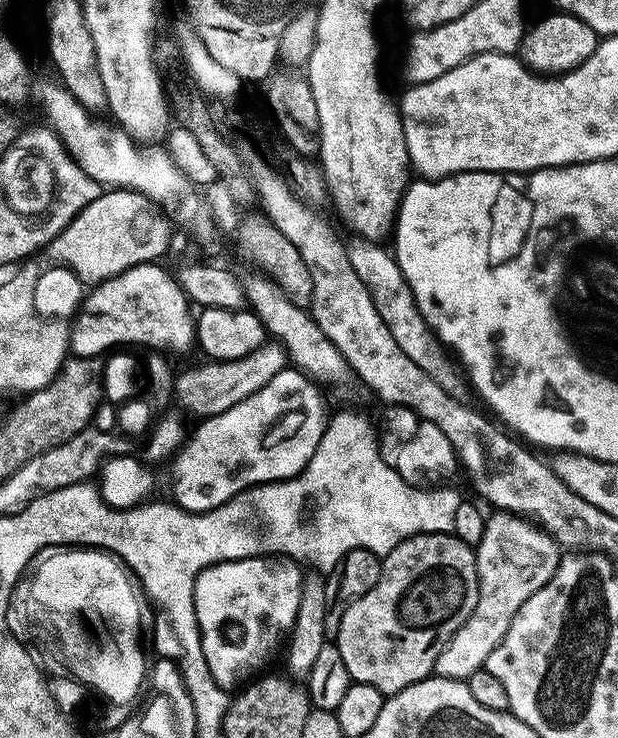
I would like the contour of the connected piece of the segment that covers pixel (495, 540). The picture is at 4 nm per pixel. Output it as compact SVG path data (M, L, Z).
M507 510L493 511L487 517L484 537L480 544L475 545L474 551L480 583L478 602L474 602L470 618L462 622L442 654L438 654L434 669L437 676L465 682L487 665L498 642L506 638L506 630L510 630L510 622L514 614L518 614L522 602L526 602L530 594L538 594L538 590L550 582L554 570L558 570L562 555L560 545L539 523Z

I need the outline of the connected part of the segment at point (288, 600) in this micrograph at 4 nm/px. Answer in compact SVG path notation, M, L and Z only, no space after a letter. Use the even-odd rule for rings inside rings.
M276 554L247 556L244 560L227 560L221 564L211 564L196 575L194 582L194 610L196 616L220 612L220 620L236 618L240 622L254 624L262 618L270 618L274 624L294 626L294 618L298 618L298 602L302 596L302 582L305 573L300 572L301 565L291 558L281 558Z

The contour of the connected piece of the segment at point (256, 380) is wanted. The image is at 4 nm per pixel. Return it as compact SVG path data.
M267 341L242 358L232 360L207 361L204 364L180 372L175 377L175 399L198 418L220 416L230 407L244 401L250 394L269 387L278 373L287 369L287 352L281 343Z

